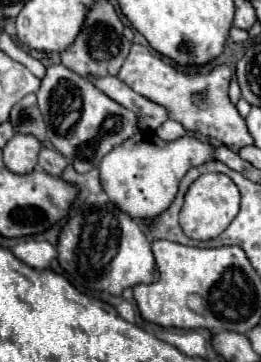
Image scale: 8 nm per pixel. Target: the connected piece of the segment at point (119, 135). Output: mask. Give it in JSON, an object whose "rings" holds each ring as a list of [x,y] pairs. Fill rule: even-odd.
{"rings":[[[52,64],[36,92],[38,106],[46,122],[48,142],[76,168],[84,174],[100,164],[100,160],[118,144],[132,138],[138,132],[138,116],[126,110],[102,90],[98,90],[88,78],[82,78],[62,64]],[[88,150],[88,152],[86,152]]]}

